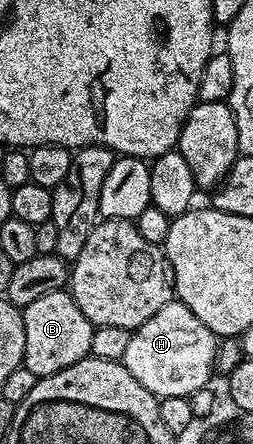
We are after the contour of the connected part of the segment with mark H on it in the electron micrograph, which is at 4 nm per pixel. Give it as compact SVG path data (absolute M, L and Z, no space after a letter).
M174 300L159 308L151 320L130 333L123 364L131 376L135 376L135 380L156 394L158 399L169 398L172 394L190 396L210 385L213 361L217 358L217 342L218 335L211 333L191 308Z

